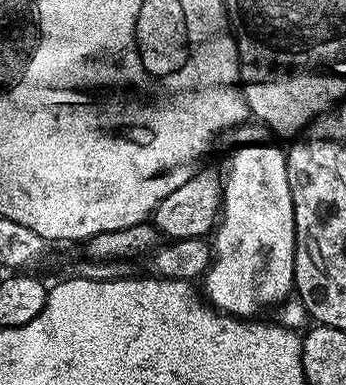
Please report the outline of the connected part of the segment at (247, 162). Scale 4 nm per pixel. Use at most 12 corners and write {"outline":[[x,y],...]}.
{"outline":[[286,151],[224,171],[205,298],[258,317],[294,285]]}

